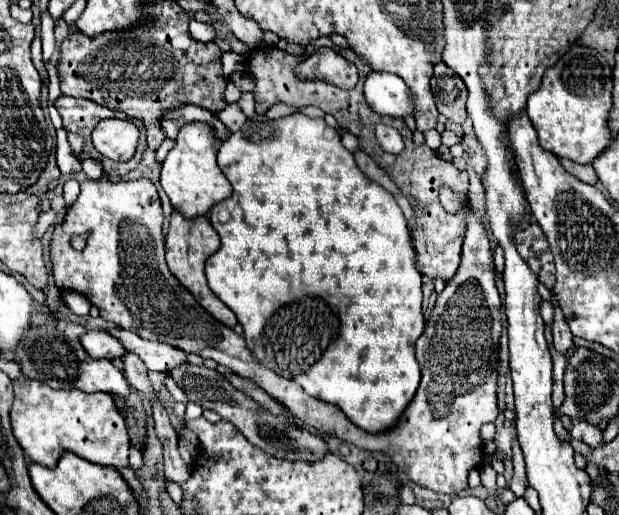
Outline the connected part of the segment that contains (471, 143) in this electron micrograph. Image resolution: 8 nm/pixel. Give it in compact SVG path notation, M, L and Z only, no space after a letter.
M465 135L461 145L465 147L467 163L473 167L473 171L475 171L477 179L483 179L485 169L487 169L487 159L485 159L485 153L483 153L483 149L481 149L479 141L477 141L475 137L471 137L471 135Z

